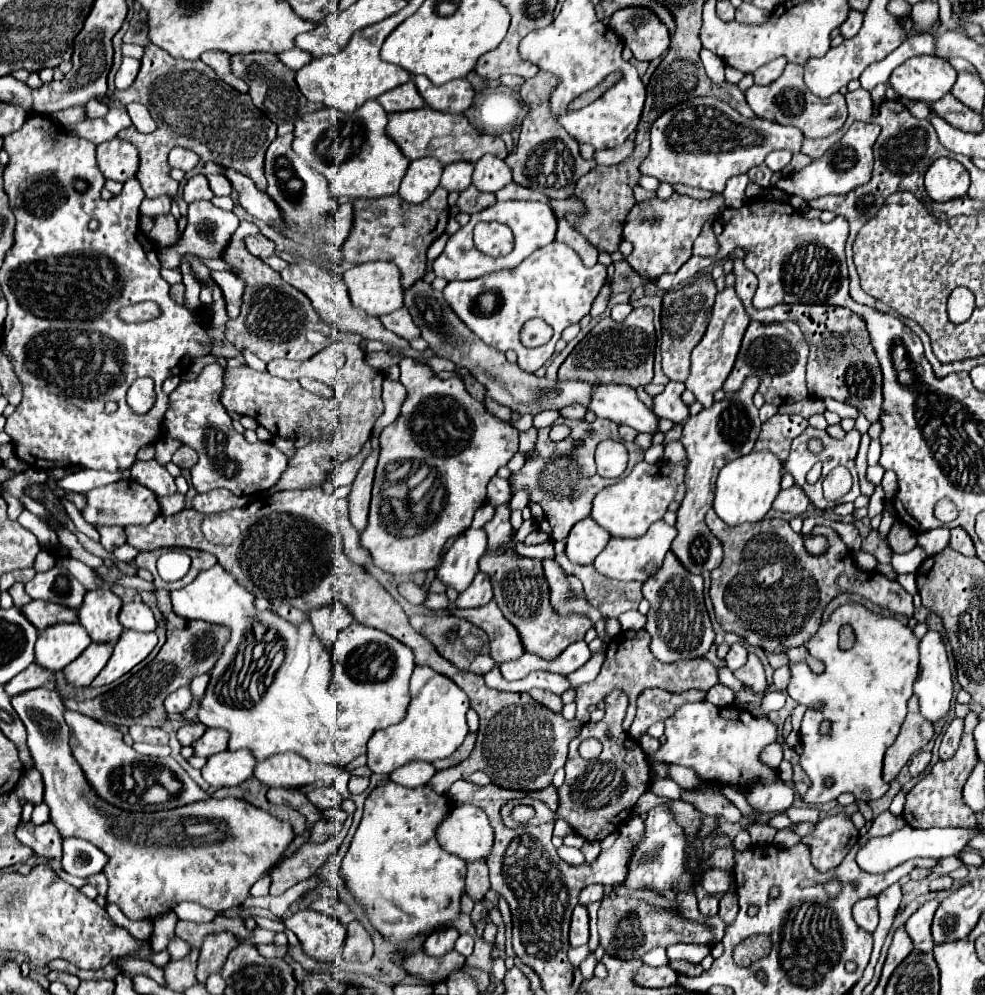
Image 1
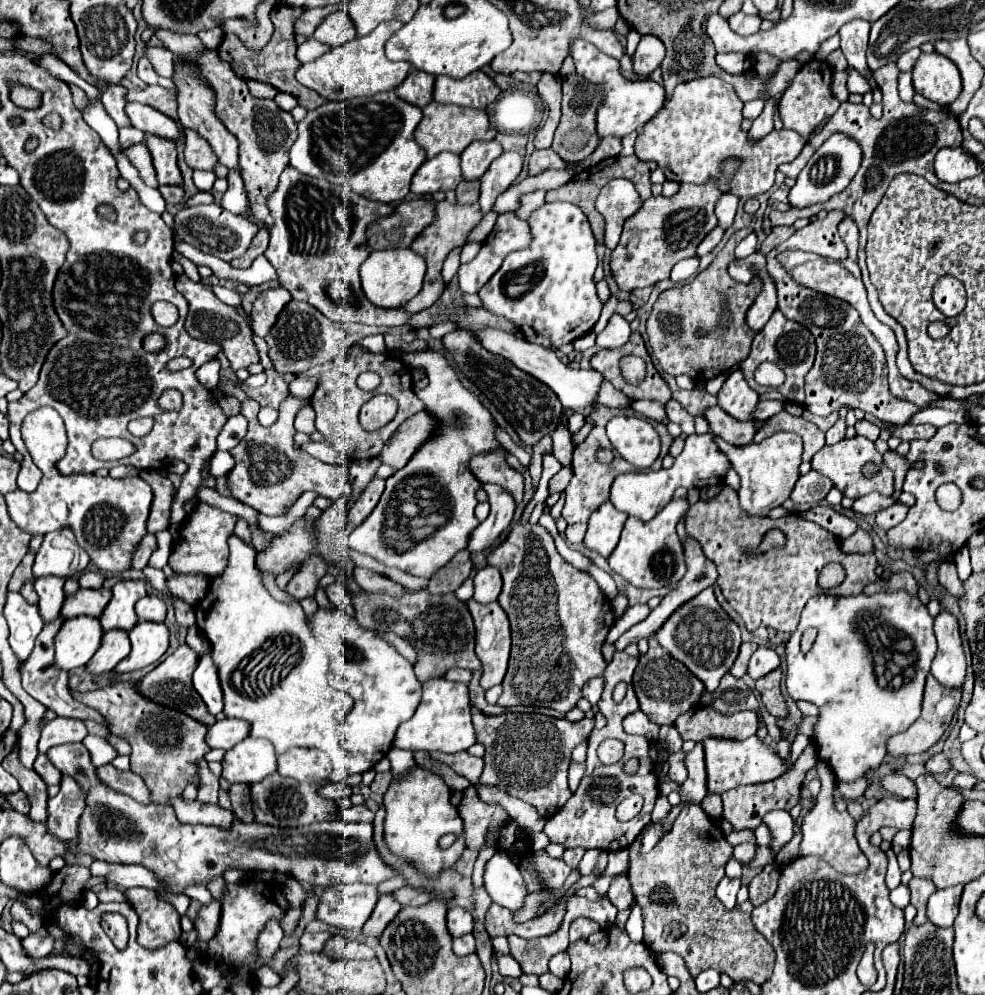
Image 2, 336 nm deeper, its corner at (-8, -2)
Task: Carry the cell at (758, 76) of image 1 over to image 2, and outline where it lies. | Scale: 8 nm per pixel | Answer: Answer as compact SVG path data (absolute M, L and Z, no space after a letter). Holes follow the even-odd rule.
M768 99L762 115L752 123L752 129L748 131L748 139L752 143L756 143L758 139L766 137L774 129L774 123L772 123L772 119L774 119L774 107L776 107L776 101L774 99Z

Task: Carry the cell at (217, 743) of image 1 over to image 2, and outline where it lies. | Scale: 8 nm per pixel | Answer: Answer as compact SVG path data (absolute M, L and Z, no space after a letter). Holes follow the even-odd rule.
M218 719L212 727L208 727L206 733L206 743L212 749L230 749L236 743L240 743L242 739L246 739L250 735L250 723L242 721L242 719Z

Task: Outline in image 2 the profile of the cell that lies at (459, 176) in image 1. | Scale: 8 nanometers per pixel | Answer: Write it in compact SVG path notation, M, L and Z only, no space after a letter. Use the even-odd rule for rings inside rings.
M474 141L462 151L462 175L466 181L480 179L490 163L502 155L502 145L498 141Z

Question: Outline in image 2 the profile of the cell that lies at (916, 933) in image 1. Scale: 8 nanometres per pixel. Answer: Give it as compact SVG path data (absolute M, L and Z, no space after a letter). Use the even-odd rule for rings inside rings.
M962 885L950 889L938 889L928 899L928 919L938 927L952 927L958 913L958 903L962 895Z

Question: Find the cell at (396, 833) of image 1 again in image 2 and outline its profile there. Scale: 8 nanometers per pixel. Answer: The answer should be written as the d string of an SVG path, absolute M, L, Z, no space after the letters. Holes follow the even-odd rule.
M414 765L410 771L404 775L398 775L392 779L388 791L384 793L384 807L386 807L386 821L384 821L384 839L388 847L412 861L412 865L420 871L424 871L428 877L438 875L440 871L452 867L462 851L462 819L458 811L450 805L450 789L446 783L434 775L432 771ZM454 833L458 835L456 843L450 845L448 849L440 849L438 841L442 835Z

